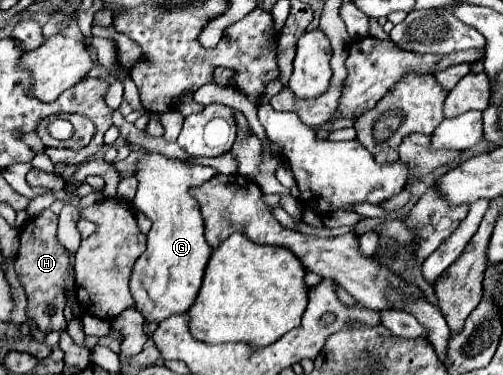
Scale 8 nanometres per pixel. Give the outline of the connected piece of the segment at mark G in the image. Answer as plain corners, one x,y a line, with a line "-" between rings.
146,151
136,163
138,191
134,205
152,221
152,229
148,233
148,247
134,265
130,289
136,309
148,323
160,323
170,315
186,313
198,295
212,249
204,239
204,219
190,189
200,187
214,175
216,169
212,167
170,159
158,151

